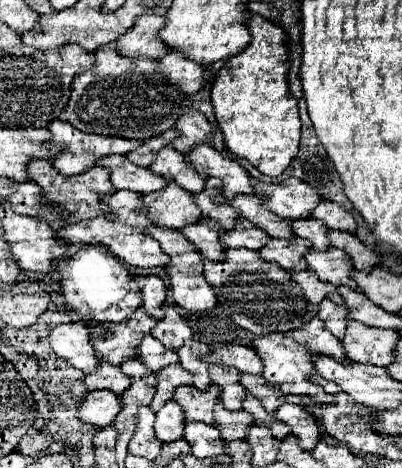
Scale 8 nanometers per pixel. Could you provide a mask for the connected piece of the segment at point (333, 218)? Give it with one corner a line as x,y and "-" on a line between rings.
320,201
312,211
312,219
322,221
328,229
340,229
340,231
356,231
354,217
338,203
332,201

